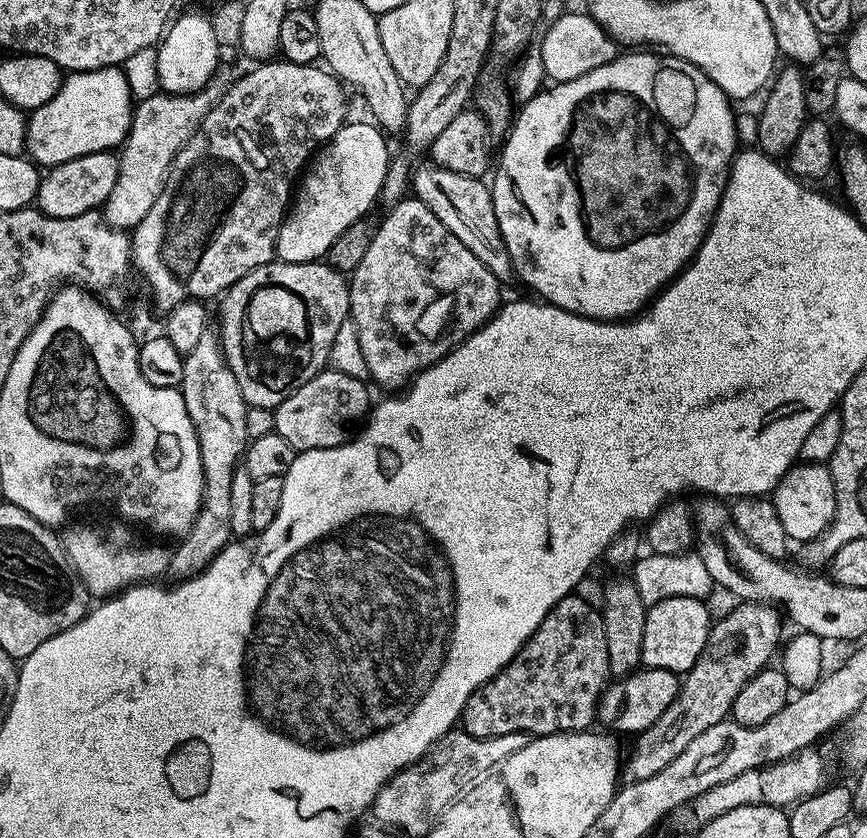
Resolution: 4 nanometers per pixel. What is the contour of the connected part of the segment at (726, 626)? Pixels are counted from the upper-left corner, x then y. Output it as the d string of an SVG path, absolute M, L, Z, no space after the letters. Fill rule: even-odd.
M740 602L733 612L728 612L720 621L713 623L708 629L706 646L702 654L698 654L698 662L690 671L683 673L680 680L680 693L666 706L666 714L654 722L644 732L635 737L632 753L627 753L622 764L622 772L629 781L654 778L658 770L666 770L698 734L710 730L710 726L718 726L718 722L729 719L734 698L738 698L738 690L746 686L750 678L754 678L762 669L769 667L772 655L777 655L781 647L780 620L782 616L771 604L754 604Z

